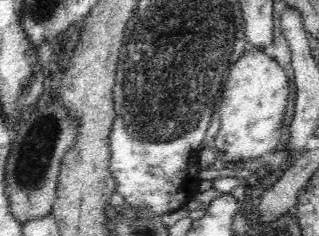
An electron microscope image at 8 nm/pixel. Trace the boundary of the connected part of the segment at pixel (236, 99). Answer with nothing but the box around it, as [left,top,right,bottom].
[215,47,289,162]

